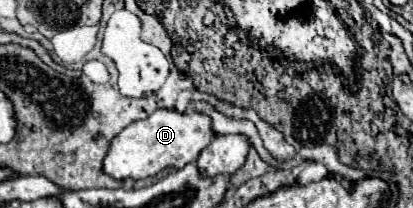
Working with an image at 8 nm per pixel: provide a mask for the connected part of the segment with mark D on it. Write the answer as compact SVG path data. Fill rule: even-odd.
M169 108L155 110L149 118L131 122L117 138L113 138L107 158L103 160L103 170L117 180L139 180L155 176L165 168L183 168L189 162L195 162L203 148L209 146L213 138L211 118L203 112L177 112Z

